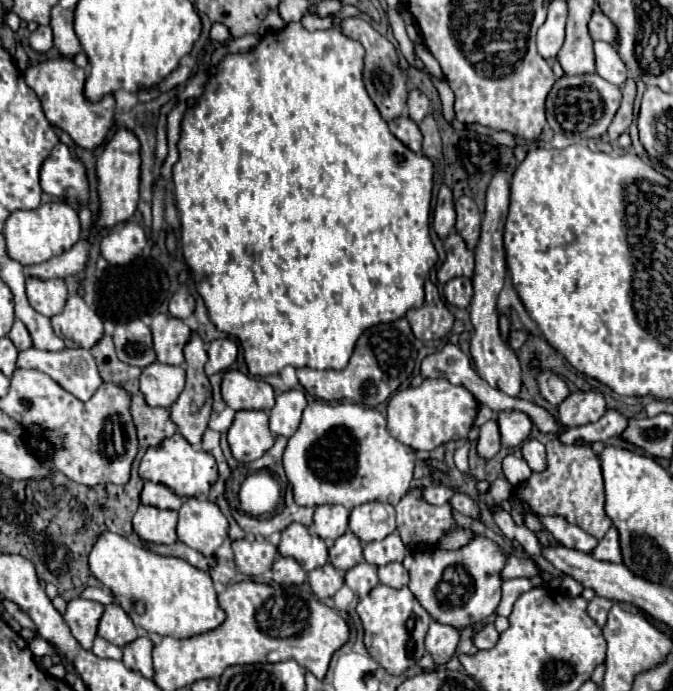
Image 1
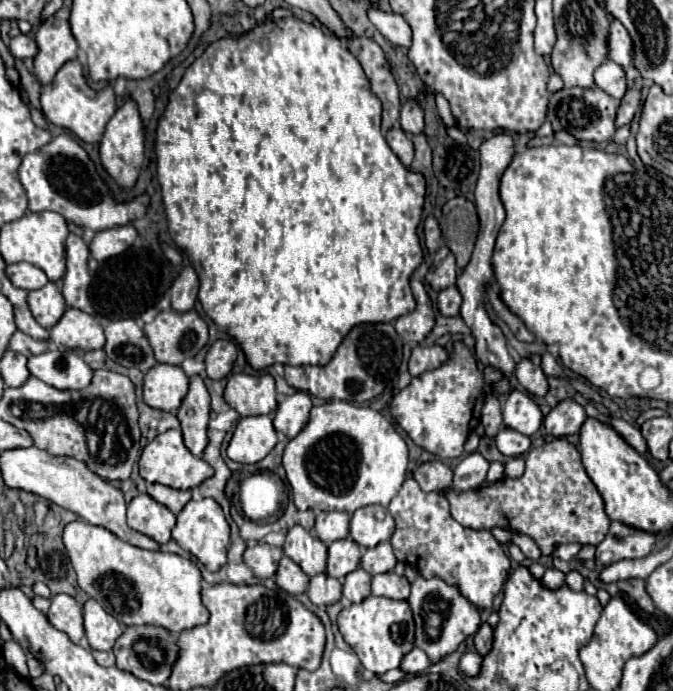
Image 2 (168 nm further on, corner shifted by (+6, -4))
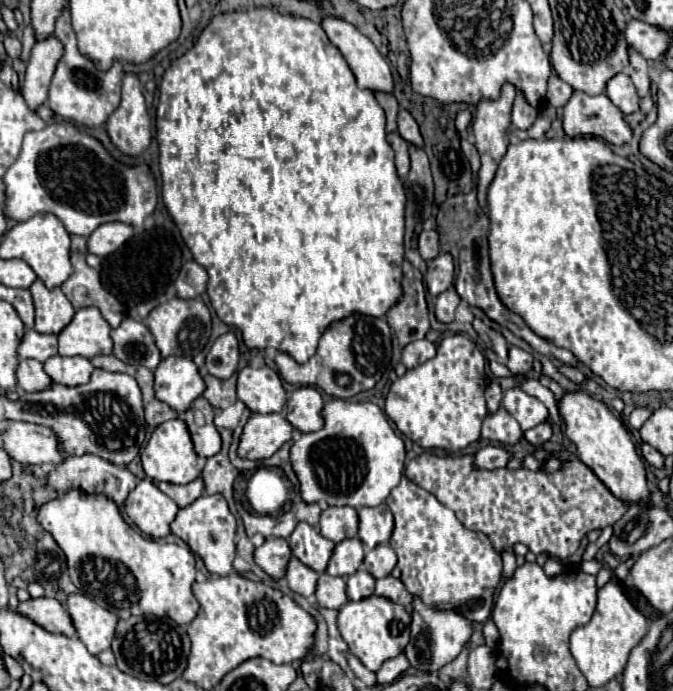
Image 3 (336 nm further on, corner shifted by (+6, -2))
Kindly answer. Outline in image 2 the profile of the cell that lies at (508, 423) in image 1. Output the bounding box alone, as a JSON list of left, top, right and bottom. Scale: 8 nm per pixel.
[502,391,542,435]

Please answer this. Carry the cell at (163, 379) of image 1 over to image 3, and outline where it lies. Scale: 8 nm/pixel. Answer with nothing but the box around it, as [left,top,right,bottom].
[154,357,206,413]

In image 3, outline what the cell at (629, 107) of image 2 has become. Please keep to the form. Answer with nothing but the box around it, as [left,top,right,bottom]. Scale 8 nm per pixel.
[626,51,650,97]

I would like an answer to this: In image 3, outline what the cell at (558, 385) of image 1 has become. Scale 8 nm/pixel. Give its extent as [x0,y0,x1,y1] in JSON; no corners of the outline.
[506,347,534,375]

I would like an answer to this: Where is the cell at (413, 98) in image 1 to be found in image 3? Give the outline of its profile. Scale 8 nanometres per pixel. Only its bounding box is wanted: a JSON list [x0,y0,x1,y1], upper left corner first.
[398,109,422,149]

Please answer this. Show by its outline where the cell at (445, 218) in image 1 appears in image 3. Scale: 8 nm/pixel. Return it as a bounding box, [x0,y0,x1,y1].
[418,231,440,259]

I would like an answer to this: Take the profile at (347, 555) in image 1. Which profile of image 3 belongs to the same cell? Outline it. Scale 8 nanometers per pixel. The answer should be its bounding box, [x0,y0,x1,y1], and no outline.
[328,539,364,577]

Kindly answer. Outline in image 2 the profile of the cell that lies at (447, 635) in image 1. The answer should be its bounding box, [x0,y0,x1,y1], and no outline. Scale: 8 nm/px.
[400,647,432,675]

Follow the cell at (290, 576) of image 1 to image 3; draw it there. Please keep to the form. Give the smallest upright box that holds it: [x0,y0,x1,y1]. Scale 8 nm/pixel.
[286,557,318,597]

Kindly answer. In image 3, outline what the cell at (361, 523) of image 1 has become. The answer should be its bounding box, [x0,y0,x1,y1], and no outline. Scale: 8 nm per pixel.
[360,503,394,549]

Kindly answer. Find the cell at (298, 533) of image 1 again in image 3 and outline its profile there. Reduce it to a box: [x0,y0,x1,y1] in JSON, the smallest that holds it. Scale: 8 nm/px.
[290,523,336,573]

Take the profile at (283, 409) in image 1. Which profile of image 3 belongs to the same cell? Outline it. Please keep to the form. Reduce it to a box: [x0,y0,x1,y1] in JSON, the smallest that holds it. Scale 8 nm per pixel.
[284,387,324,433]

